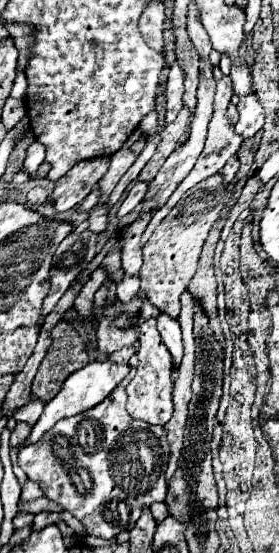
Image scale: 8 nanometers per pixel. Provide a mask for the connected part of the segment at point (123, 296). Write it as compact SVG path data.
M125 276L117 286L117 298L123 304L129 304L139 294L139 278L137 276Z

